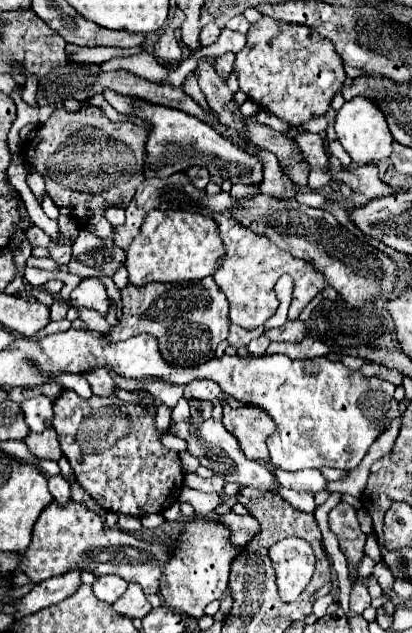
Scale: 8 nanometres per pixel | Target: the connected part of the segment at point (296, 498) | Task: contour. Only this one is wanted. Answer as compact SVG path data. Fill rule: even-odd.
M277 487L275 493L281 495L287 503L291 503L295 509L300 511L314 513L317 508L313 493L299 493L291 489L285 489L285 487Z

